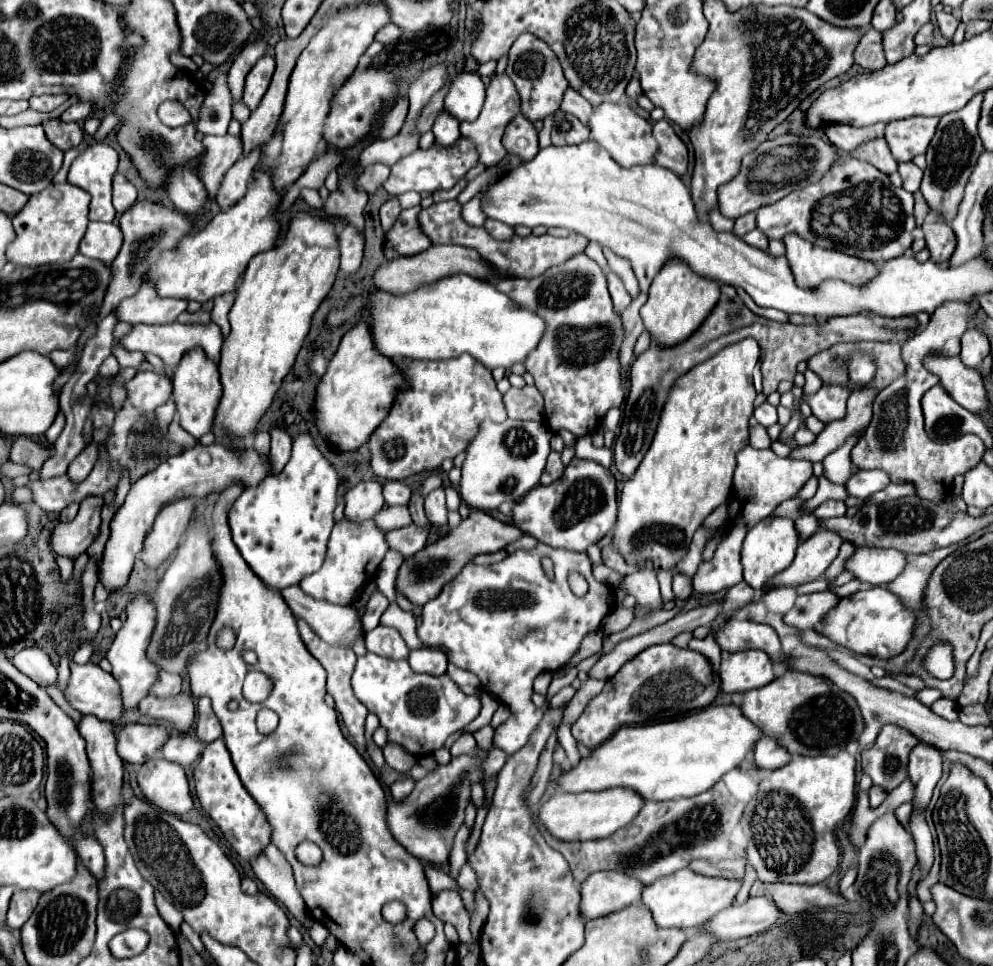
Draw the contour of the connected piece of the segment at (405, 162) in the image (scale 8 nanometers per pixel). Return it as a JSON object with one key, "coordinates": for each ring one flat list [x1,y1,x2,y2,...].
{"coordinates":[[460,137,456,141,456,145,450,147,450,149,444,149,438,143,434,143,432,149,426,149,426,151,424,149,418,149,412,155,400,159,392,167,392,173,386,179,384,189,392,197,402,195,406,191,418,191,418,193,430,191,430,193,434,193,434,191,440,191,440,189,452,189,458,183,458,179,462,179,476,163,478,163,476,149,472,149,472,143,468,139,464,139,464,137]]}

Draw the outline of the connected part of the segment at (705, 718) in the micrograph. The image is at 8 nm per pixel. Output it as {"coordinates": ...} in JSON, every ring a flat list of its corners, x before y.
{"coordinates":[[710,705,694,715,686,715,682,719,664,721,656,725,636,725,636,727,620,727,602,747,594,749,590,757,580,759,578,767,570,769,562,775,562,789,568,793,580,791,602,791,610,787,630,787,646,801,668,801,680,797,694,797,708,791,724,773,738,767,746,755,752,753,756,741,760,739,760,729,748,721,740,707,730,705]]}

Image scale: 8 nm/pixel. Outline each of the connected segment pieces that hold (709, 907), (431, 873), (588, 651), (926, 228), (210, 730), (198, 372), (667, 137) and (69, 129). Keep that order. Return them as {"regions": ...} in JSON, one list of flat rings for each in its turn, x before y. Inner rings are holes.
{"regions":[[[680,869,674,875,662,877,652,885,644,887,642,903,652,911,656,925,660,927,678,927,684,931,698,929,706,925,716,913,734,903,736,893,740,891,742,881,724,879,724,877,706,877,698,875,692,869]],[[426,866,425,874,426,877,428,877,428,883,430,883,432,893,438,893,438,891,442,891,442,889,454,889,454,887,456,887,454,881,436,866]],[[598,629,598,633,588,633,588,637,584,637,578,653,570,659,570,665,578,665,582,659,600,653,600,649,602,649,602,637,604,637,604,633,600,629]],[[926,219,922,225,922,231,926,237,926,247,932,253,932,261,936,263,948,261,956,247,954,231,944,221,938,221,938,219]],[[200,697,196,703,196,735,204,743,212,743,214,739,222,737,220,721,216,721,208,697]],[[190,349,190,353,184,353,184,359,180,359,180,363,176,365,172,373,172,385,174,385,174,401,180,415,180,425,196,439,210,433,216,407,222,395,218,365,214,361,208,361,204,349]],[[666,119,656,121,652,125,652,131,654,131,654,137,658,141,658,151,656,151,654,163,660,165,660,167,670,169,670,171,674,171,676,175,682,177,686,173,686,167,688,167,688,149,686,149,686,145,674,133,672,125]],[[50,119,50,121,44,121,42,125,44,125,48,139,60,151,68,151,72,147,78,147,84,139,84,131,78,123,60,123,58,119]]]}

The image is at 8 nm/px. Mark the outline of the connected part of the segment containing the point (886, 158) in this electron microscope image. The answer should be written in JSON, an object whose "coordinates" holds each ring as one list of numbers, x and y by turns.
{"coordinates":[[884,137,866,141,864,145,860,145,860,149,856,149,854,157,860,159,860,161,866,161,870,165,874,165,878,171,882,171,886,175,892,175,898,169,898,163,892,157,892,153,890,153,888,143,886,143]]}

